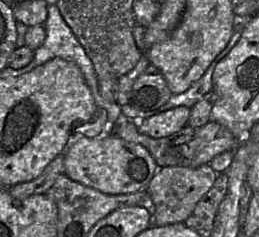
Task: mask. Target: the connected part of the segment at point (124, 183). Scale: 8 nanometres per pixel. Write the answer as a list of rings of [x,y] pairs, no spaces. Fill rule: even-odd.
[[[73,129],[70,143],[67,145],[66,149],[64,150],[64,174],[67,175],[73,181],[79,182],[85,186],[88,186],[90,188],[93,188],[105,194],[130,194],[141,190],[147,190],[150,181],[152,180],[153,176],[158,171],[158,169],[159,167],[157,166],[157,163],[155,162],[154,158],[144,146],[140,144],[128,142],[120,138],[113,132],[104,132],[98,135],[97,137],[88,138],[84,136],[74,135],[74,129]]]

